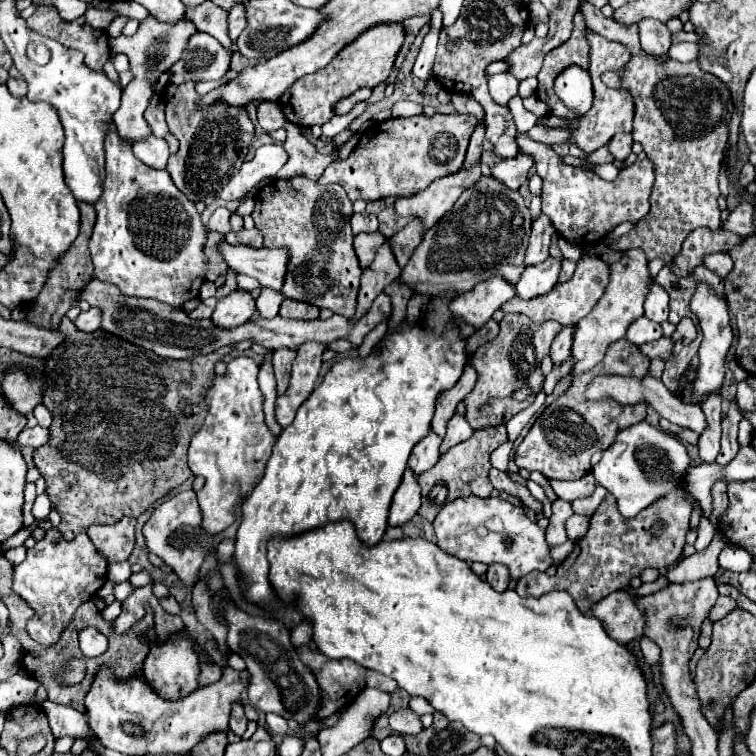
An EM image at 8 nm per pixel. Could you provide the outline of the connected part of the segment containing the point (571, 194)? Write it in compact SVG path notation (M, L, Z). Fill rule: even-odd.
M518 132L516 144L522 152L534 156L538 176L542 178L542 214L552 220L552 226L564 240L574 242L582 250L590 250L600 244L618 224L638 222L636 218L644 218L648 214L648 198L654 186L654 168L648 158L636 160L632 166L624 168L616 180L606 182L588 168L564 164L550 146L534 142L526 134Z

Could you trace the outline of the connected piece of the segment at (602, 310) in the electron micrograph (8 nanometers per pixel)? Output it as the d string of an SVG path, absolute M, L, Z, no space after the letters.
M640 248L624 252L618 262L610 264L610 282L606 286L604 296L592 308L592 312L576 324L574 344L572 344L572 356L576 358L576 364L572 368L572 376L588 372L592 366L602 362L602 356L606 354L608 346L626 336L628 326L644 314L644 300L648 296L650 284L652 276L648 270L648 258Z

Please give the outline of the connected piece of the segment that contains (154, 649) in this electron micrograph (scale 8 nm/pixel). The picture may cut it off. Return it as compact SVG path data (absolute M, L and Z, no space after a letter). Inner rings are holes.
M150 630L150 652L144 660L144 678L152 684L152 688L168 700L178 700L188 694L192 694L198 688L198 674L200 674L200 664L198 664L198 654L192 650L190 636L186 632L174 634L168 642L156 644L154 632Z

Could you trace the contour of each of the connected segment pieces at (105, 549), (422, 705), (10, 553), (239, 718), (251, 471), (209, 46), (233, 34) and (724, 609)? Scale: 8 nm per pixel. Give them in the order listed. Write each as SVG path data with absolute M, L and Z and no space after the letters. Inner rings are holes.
M122 518L120 522L110 526L94 524L88 528L86 534L90 536L98 552L102 552L106 560L112 564L112 562L124 562L132 554L134 526L136 526L136 518Z
M410 698L410 708L412 708L418 716L422 716L422 714L432 714L432 712L434 712L434 708L432 708L424 698Z
M21 545L20 547L9 549L5 552L4 556L12 564L12 566L16 566L24 560L26 557L26 551L26 548Z
M234 702L232 712L230 712L230 732L234 732L236 736L242 736L246 732L246 716L244 716L244 708L240 702Z
M238 356L228 364L226 376L216 376L214 386L208 390L208 416L200 432L192 436L190 442L190 454L188 454L188 466L192 474L200 474L206 478L206 484L202 490L196 492L198 506L202 512L202 530L208 536L214 536L222 530L226 530L234 522L234 508L236 504L250 494L258 478L264 474L266 462L272 454L272 446L276 438L270 434L266 422L264 422L264 412L262 412L262 392L258 388L258 366L252 358L248 356Z
M196 32L188 48L170 70L172 84L184 82L218 82L230 70L232 52L228 52L216 38Z
M242 4L234 6L228 14L228 36L232 42L236 42L236 38L240 36L240 32L246 28L246 14Z
M720 596L718 602L714 604L714 608L710 610L710 622L716 622L720 618L724 618L726 614L730 614L736 608L736 600L732 600L730 596Z

